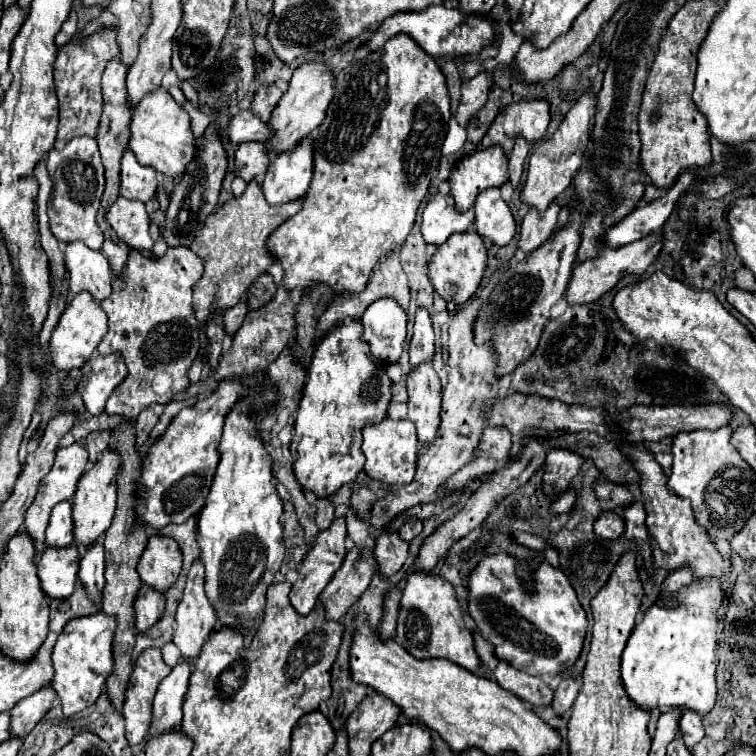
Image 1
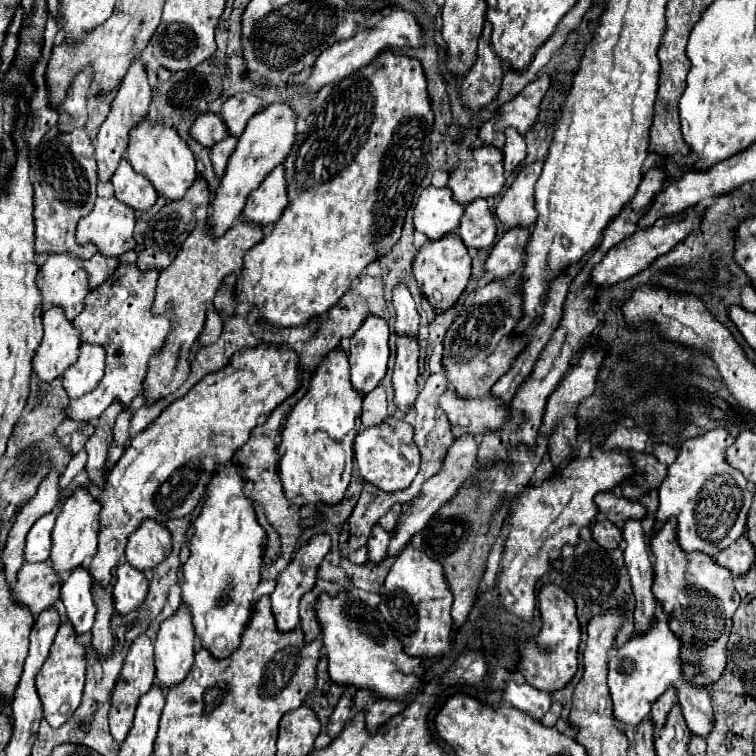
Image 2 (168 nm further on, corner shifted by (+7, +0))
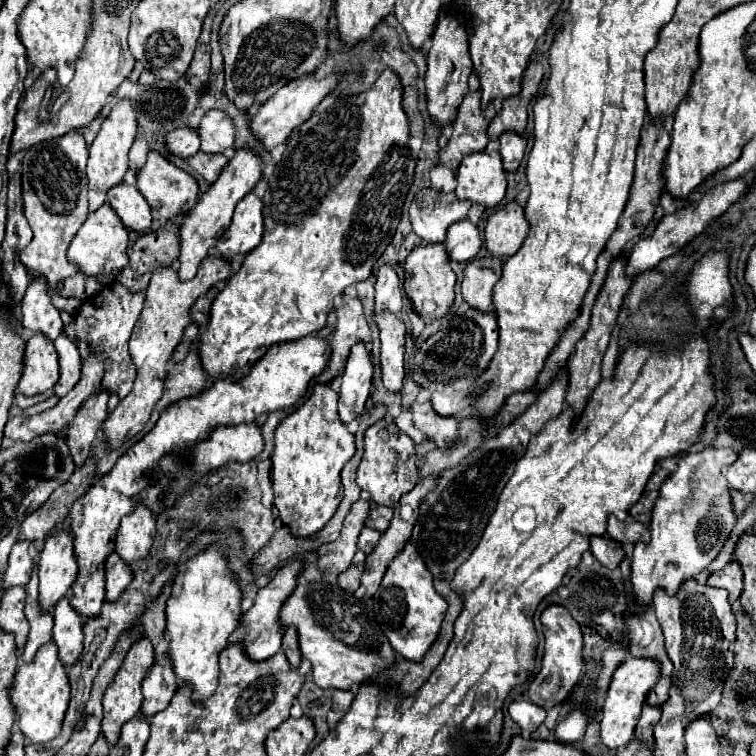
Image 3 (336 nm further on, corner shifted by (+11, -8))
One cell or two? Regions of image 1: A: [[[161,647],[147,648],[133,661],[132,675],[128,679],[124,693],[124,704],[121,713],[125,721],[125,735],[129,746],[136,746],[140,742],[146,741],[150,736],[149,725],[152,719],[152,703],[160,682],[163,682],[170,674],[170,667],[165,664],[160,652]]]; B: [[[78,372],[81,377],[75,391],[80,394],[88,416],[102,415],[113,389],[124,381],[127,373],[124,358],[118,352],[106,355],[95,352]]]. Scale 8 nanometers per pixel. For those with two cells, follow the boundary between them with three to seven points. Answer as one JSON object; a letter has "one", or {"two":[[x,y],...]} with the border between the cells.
{"A":"one","B":"one"}

